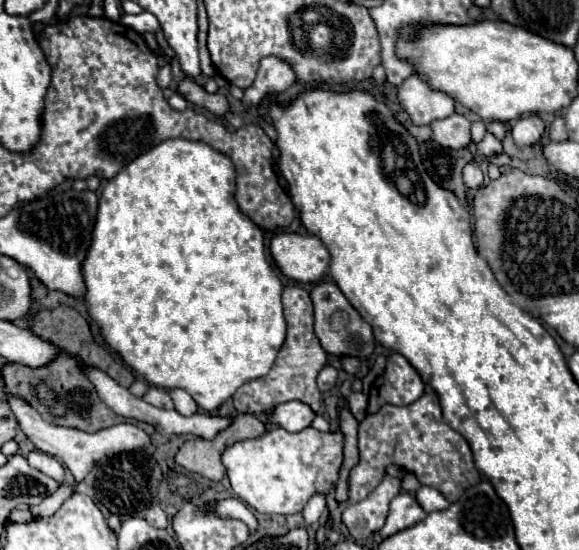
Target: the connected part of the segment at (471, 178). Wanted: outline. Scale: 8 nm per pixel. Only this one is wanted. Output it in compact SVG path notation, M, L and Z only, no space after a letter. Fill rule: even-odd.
M470 161L470 163L464 167L464 183L466 183L468 187L472 187L472 189L482 187L482 183L484 183L482 169L480 169L474 161Z

